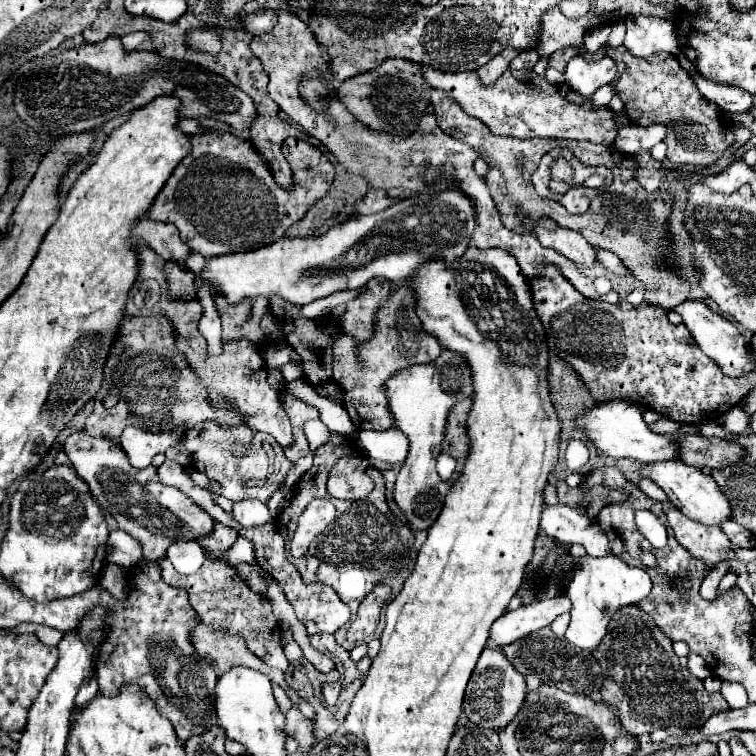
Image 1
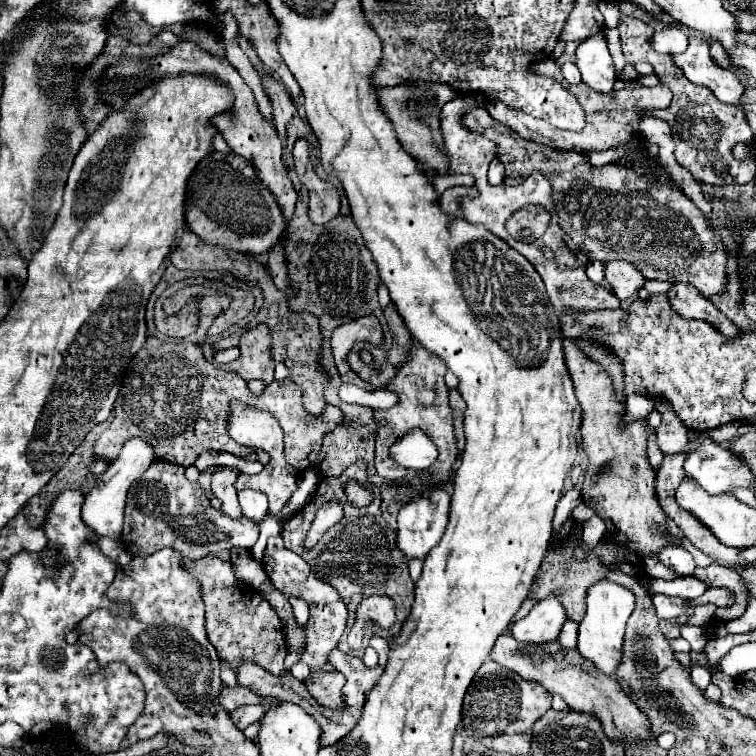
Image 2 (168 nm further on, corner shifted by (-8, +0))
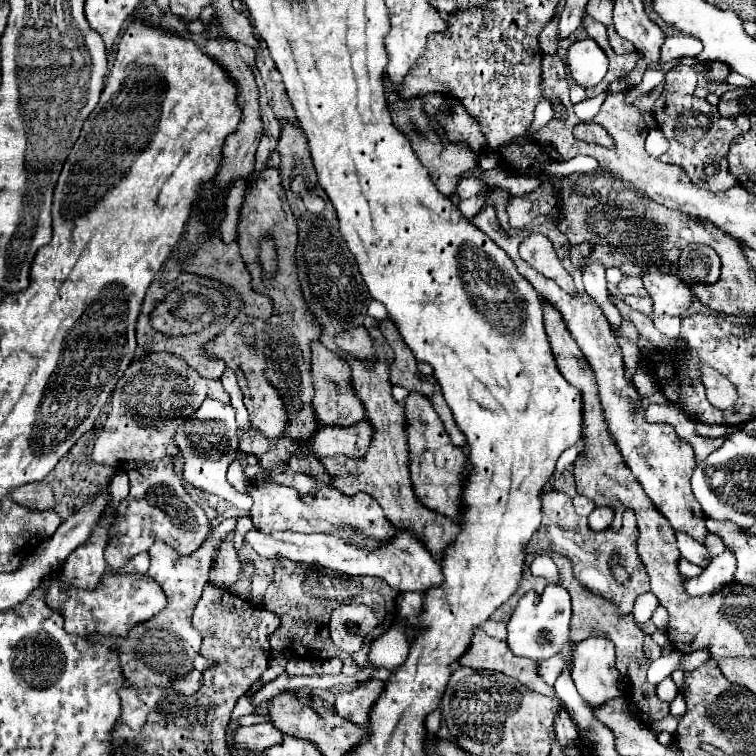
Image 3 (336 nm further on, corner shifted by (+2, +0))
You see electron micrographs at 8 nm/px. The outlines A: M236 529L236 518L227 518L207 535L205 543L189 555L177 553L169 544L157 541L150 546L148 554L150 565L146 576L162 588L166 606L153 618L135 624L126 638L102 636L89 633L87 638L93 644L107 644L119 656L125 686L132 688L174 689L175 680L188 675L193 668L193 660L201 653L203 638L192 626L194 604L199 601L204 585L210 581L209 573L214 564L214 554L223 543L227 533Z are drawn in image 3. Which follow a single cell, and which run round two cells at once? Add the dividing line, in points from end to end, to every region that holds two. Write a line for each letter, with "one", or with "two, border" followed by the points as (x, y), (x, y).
A: one

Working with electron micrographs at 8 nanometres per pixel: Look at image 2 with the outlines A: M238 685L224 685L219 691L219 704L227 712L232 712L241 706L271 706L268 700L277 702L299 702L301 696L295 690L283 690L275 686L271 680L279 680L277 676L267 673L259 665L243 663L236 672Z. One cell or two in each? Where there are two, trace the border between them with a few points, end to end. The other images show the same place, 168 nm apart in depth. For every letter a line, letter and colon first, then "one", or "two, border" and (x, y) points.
A: two, border (238, 684), (245, 685), (267, 700)

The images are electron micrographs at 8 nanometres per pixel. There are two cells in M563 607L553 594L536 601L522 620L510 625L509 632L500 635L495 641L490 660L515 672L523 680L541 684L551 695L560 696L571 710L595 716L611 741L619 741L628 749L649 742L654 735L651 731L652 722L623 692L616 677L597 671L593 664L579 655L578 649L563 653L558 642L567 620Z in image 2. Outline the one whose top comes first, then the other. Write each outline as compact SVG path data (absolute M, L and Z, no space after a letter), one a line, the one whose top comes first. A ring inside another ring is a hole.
M549 594L547 598L536 601L522 620L510 625L510 635L527 644L541 645L558 641L567 620L563 607L555 595Z
M506 632L495 641L490 660L515 672L523 680L541 684L551 695L560 696L571 710L595 716L611 741L619 741L630 749L653 738L652 722L623 692L616 677L597 671L593 664L579 655L578 649L563 653L558 641L541 645L527 644L515 640Z

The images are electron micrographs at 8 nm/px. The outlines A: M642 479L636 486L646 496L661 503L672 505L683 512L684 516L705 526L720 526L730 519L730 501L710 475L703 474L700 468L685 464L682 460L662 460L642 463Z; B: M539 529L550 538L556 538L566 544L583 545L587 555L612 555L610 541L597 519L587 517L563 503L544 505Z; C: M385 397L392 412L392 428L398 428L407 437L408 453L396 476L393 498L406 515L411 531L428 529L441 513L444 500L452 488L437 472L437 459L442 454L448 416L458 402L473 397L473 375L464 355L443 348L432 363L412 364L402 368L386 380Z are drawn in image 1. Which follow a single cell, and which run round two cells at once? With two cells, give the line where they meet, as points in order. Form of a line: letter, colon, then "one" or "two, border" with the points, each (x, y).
A: two, border (643, 478), (648, 477), (672, 504)
B: one
C: one

